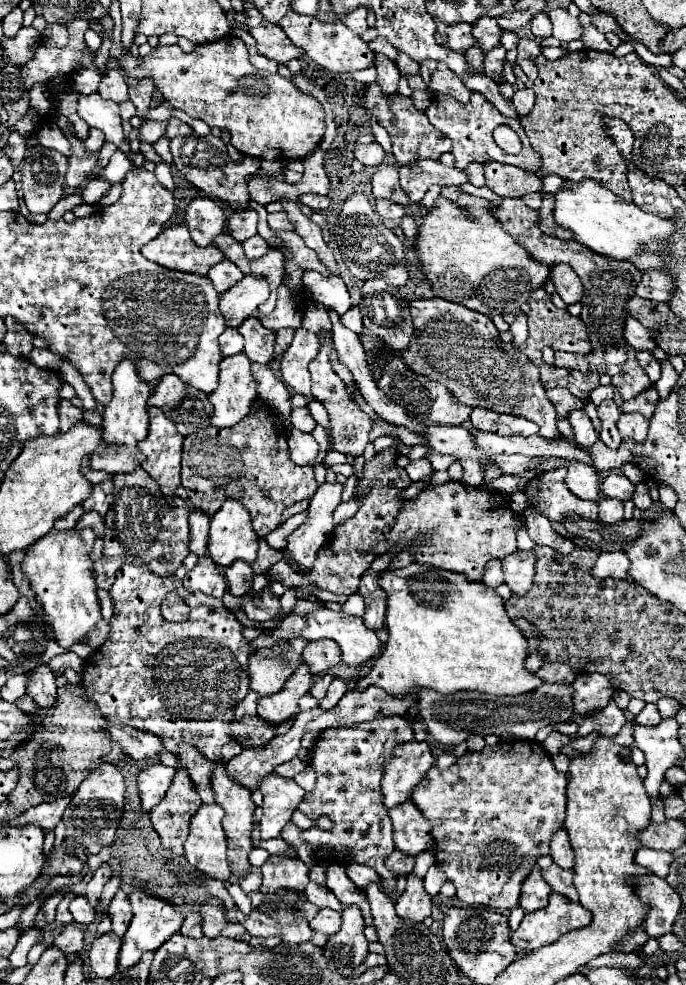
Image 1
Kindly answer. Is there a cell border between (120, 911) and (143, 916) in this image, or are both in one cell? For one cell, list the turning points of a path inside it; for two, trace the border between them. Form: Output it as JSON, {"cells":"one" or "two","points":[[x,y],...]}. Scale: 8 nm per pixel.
{"cells":"two","points":[[121,938],[126,934],[126,931],[128,930],[128,927],[130,926],[133,917],[133,909],[129,900],[129,894]]}

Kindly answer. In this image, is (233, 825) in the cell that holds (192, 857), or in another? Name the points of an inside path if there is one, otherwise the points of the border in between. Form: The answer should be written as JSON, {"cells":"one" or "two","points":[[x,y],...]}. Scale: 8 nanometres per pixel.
{"cells":"two","points":[[215,802],[221,805],[225,811],[222,827],[226,834],[227,858],[229,858],[231,874]]}

